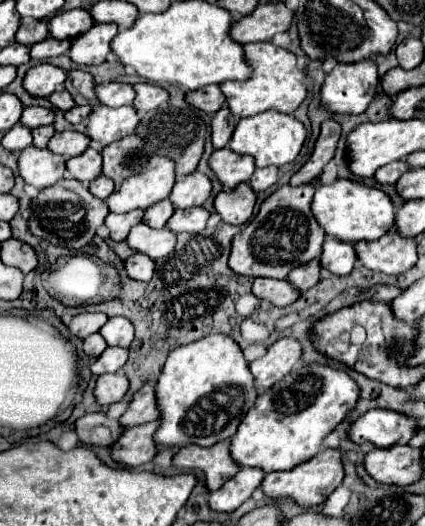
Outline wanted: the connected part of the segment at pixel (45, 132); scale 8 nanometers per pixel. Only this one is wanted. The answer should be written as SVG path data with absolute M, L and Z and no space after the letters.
M48 125L48 127L36 127L36 129L32 129L32 135L34 135L34 145L42 149L42 147L46 147L48 139L54 135L54 127L52 125Z

